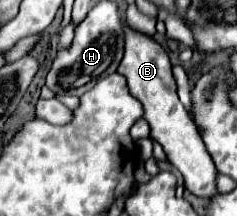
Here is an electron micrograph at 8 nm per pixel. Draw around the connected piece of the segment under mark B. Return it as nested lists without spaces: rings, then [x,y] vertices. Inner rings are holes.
[[[125,25],[125,55],[117,67],[117,73],[123,73],[131,95],[141,101],[143,111],[145,111],[143,117],[147,119],[151,127],[151,137],[157,143],[161,143],[167,159],[183,173],[185,187],[203,199],[211,199],[213,195],[217,195],[215,163],[205,149],[193,119],[189,117],[189,113],[185,111],[185,107],[181,105],[177,97],[177,85],[175,85],[171,63],[169,63],[165,49],[159,43],[155,43],[151,37]]]

